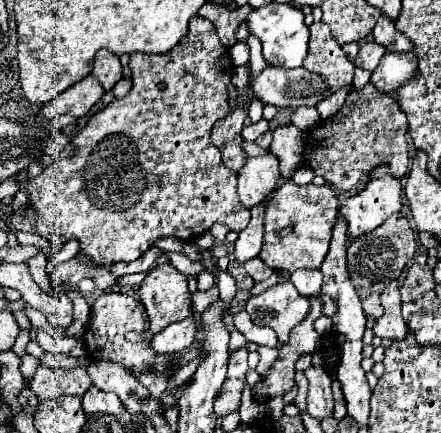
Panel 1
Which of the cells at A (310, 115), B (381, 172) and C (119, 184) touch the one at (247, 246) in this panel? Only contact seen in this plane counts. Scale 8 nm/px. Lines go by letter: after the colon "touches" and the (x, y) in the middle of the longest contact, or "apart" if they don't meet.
A: apart
B: apart
C: touches (247, 224)

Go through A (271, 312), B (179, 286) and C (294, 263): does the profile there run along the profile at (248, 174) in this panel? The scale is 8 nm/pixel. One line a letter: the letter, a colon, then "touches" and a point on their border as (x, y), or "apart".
A: apart
B: apart
C: touches (270, 195)

